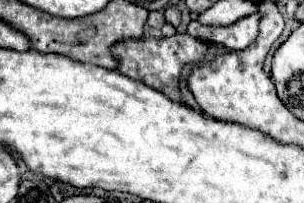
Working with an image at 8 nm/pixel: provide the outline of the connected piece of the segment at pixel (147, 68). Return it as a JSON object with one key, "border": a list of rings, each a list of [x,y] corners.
{"border":[[[176,33],[172,37],[148,37],[148,39],[126,39],[112,45],[112,55],[118,61],[118,71],[126,77],[132,77],[136,81],[142,81],[156,91],[164,93],[166,97],[184,103],[182,91],[180,91],[180,71],[188,63],[200,63],[208,55],[208,43],[202,39],[196,39],[188,33]]]}

